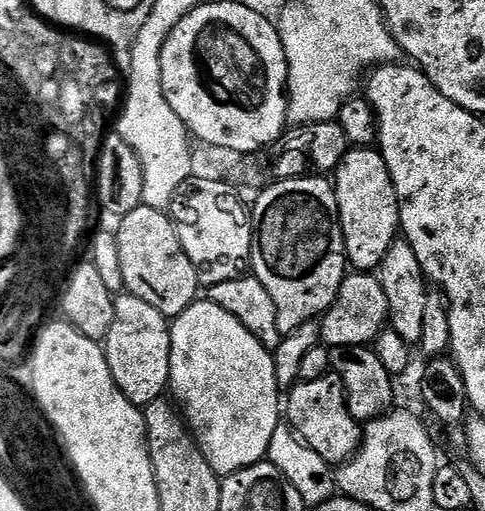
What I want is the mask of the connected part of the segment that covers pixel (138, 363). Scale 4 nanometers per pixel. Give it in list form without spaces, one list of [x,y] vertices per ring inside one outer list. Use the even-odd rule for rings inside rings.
[[[130,294],[115,296],[113,326],[105,341],[105,351],[113,382],[136,406],[164,399],[171,382],[171,324],[149,302]]]

